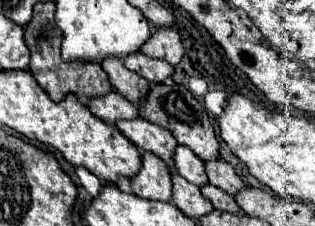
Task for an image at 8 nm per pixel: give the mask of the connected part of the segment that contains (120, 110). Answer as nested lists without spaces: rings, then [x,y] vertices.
[[[110,92],[108,96],[102,96],[102,98],[92,98],[88,102],[88,108],[96,118],[104,120],[106,124],[116,124],[118,120],[138,118],[138,108],[132,106],[124,96],[116,92]]]

